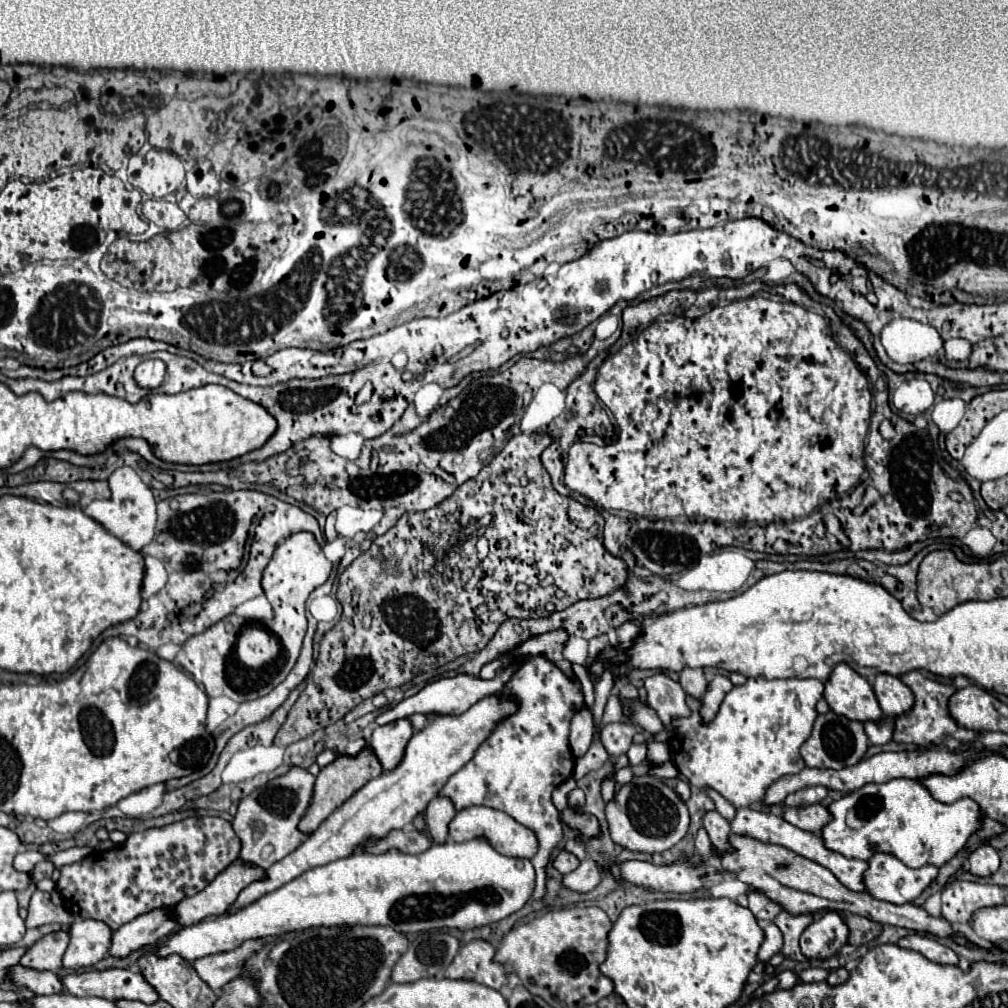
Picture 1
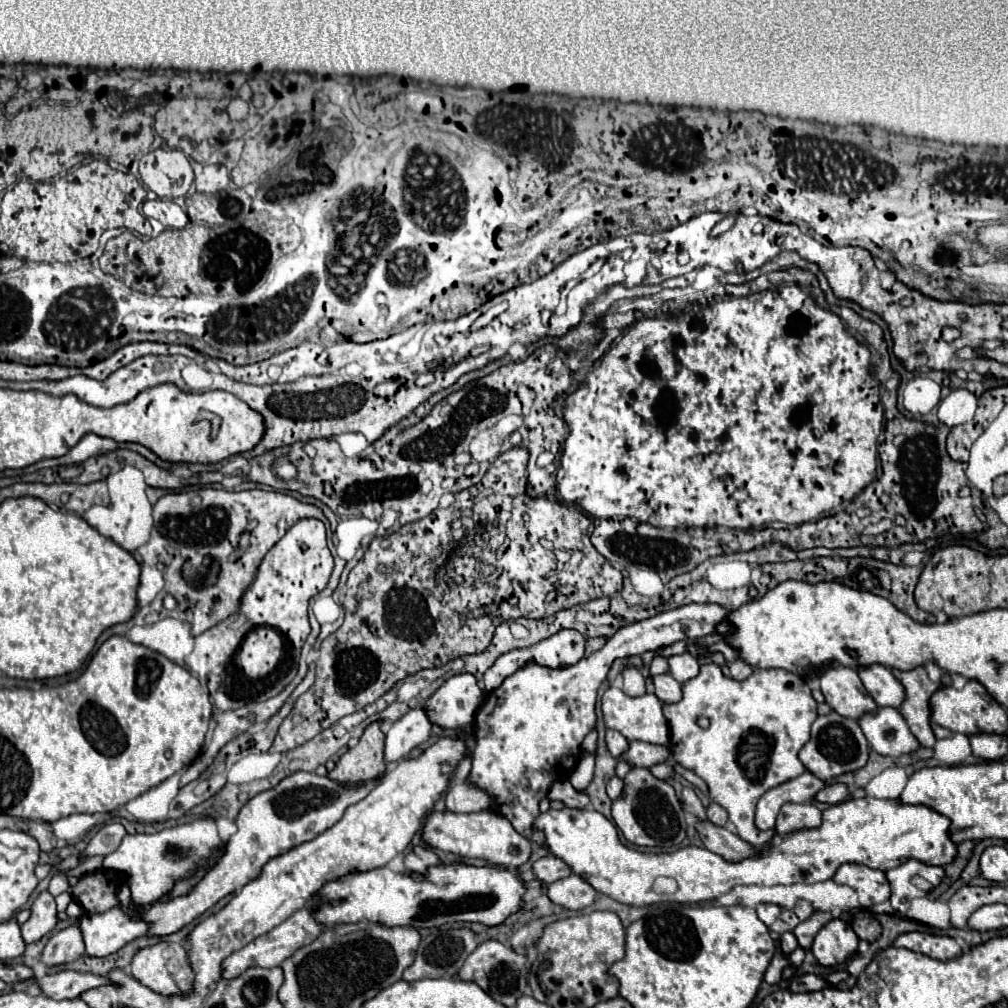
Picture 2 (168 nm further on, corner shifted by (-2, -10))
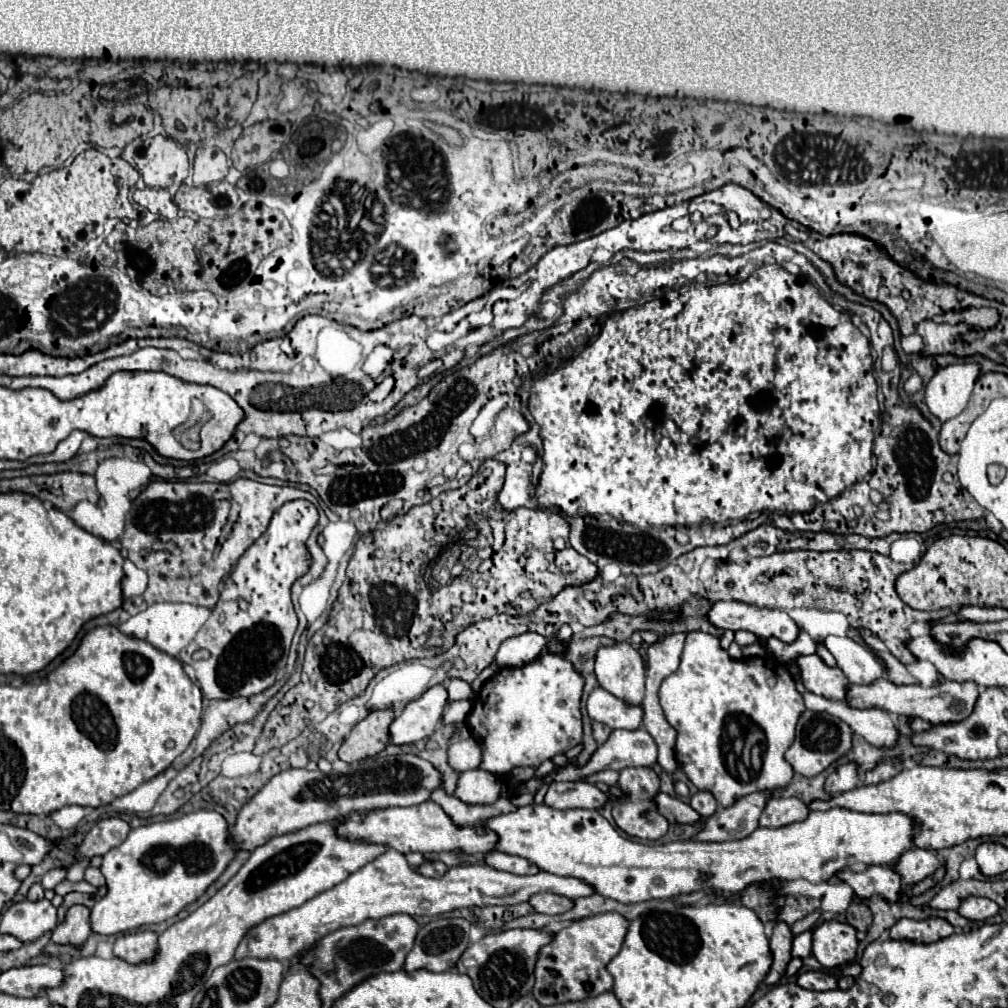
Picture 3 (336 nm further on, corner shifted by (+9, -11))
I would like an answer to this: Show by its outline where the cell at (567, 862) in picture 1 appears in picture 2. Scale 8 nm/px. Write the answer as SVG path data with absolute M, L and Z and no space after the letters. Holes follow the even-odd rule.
M547 855L547 857L541 857L533 863L533 875L545 883L553 883L563 877L569 877L571 869L561 859Z

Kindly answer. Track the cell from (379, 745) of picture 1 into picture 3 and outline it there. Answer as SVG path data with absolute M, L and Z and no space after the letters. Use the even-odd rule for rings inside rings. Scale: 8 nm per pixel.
M438 684L426 690L418 700L410 702L388 728L390 744L404 746L428 738L442 718L446 698L446 688Z

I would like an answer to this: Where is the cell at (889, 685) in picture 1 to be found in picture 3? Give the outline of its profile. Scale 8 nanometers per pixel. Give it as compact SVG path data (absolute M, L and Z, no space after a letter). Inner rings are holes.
M828 636L824 640L824 646L832 652L838 662L838 668L846 674L850 684L868 686L884 676L884 668L874 658L874 654L868 648L850 640L848 636Z

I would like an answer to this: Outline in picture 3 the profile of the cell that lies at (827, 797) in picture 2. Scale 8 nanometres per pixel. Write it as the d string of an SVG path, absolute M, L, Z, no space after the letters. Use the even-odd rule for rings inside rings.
M842 764L828 776L828 780L824 784L824 792L830 796L836 796L836 794L852 790L856 784L858 784L856 764Z

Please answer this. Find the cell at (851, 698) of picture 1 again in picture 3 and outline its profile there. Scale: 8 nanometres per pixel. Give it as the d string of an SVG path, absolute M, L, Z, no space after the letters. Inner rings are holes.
M816 654L800 656L796 662L802 670L802 684L808 692L814 692L828 700L846 700L850 682L840 668L826 666Z

